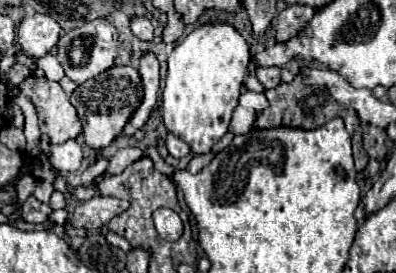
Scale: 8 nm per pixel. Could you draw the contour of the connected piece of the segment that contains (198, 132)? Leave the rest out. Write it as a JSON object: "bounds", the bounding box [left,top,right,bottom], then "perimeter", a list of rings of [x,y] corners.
{"bounds":[162,25,250,155],"perimeter":[[[228,25],[200,27],[192,31],[168,57],[166,87],[162,91],[164,125],[176,137],[190,145],[194,155],[210,153],[218,143],[232,119],[238,105],[240,87],[248,75],[250,51],[244,37]]]}

